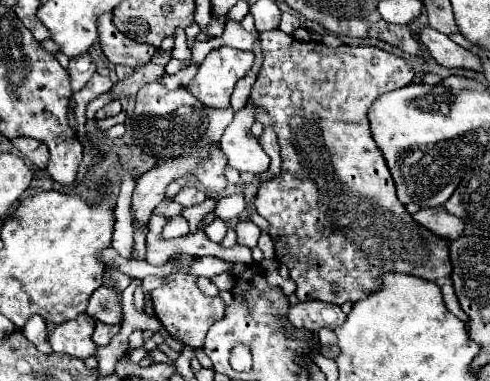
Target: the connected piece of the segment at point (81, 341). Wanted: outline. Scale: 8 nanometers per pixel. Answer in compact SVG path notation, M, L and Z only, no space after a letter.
M79 314L77 318L61 324L53 324L49 320L45 322L49 328L49 342L55 352L87 358L97 350L97 346L91 340L95 320L89 314Z

